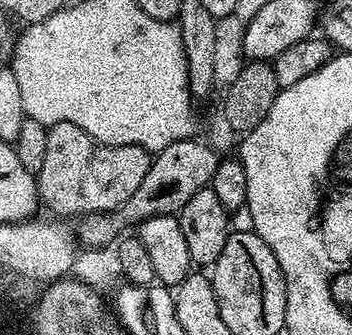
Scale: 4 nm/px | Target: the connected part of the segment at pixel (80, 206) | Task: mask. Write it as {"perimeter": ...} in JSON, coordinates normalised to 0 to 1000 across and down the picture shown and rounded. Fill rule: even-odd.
{"perimeter":[[[162,364],[131,391],[125,490],[102,510],[116,612],[176,651],[219,654],[250,639],[301,639],[352,609],[352,597],[364,597],[364,585],[398,561],[409,525],[420,525],[429,481],[429,451],[409,442],[295,436],[250,406],[239,382]]]}

